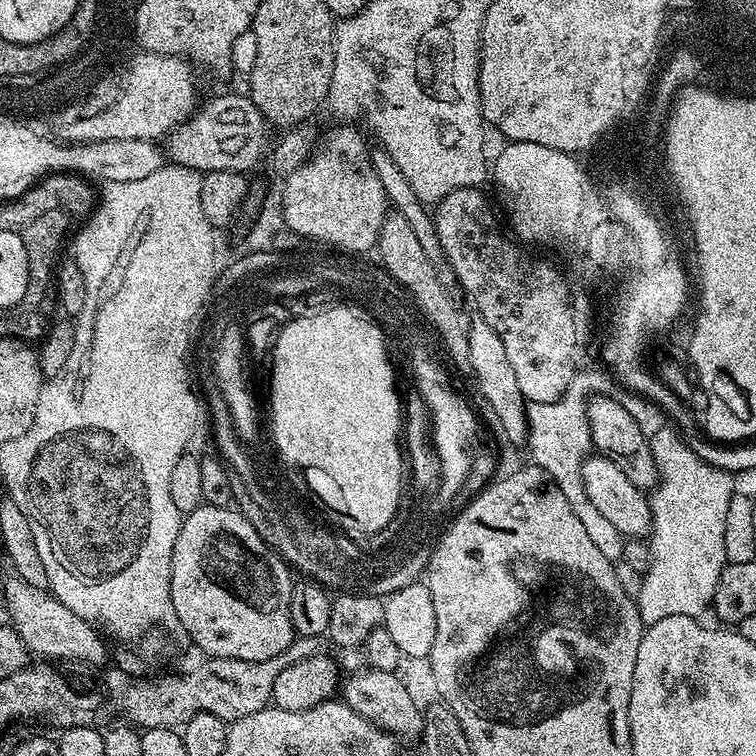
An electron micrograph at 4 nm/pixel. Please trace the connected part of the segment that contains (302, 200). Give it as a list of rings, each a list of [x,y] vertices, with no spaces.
[[[332,128],[324,136],[324,145],[296,168],[282,184],[285,193],[285,207],[289,223],[295,230],[308,232],[308,235],[323,236],[331,239],[334,246],[348,254],[354,252],[372,252],[376,247],[376,239],[382,230],[382,222],[390,211],[390,202],[386,198],[386,190],[382,190],[382,181],[372,165],[370,144],[364,141],[365,133],[356,128]]]

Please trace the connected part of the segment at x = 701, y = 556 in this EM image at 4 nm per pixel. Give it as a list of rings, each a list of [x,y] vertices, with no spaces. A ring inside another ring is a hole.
[[[666,426],[650,437],[650,445],[658,479],[655,488],[650,492],[652,505],[652,531],[647,541],[649,548],[649,569],[642,575],[644,585],[638,592],[637,608],[640,619],[645,625],[660,622],[670,617],[699,617],[712,604],[720,577],[725,575],[726,565],[726,512],[730,498],[734,493],[733,473],[722,470],[718,466],[710,466],[710,462],[702,462],[694,450],[684,441],[675,427]]]

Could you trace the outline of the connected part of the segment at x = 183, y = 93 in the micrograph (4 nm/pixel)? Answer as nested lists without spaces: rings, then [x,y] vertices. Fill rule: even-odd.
[[[144,56],[144,60],[136,60],[136,68],[132,68],[132,76],[128,76],[128,88],[124,88],[124,96],[120,96],[120,104],[116,108],[108,108],[108,112],[100,112],[98,120],[80,120],[64,128],[61,139],[71,144],[88,144],[102,142],[104,139],[144,139],[159,141],[167,137],[182,122],[192,117],[198,107],[196,100],[196,76],[193,65],[183,56]]]

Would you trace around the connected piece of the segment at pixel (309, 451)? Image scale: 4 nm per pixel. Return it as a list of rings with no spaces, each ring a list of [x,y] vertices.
[[[327,307],[323,312],[313,311],[310,316],[297,315],[295,319],[288,321],[283,328],[279,329],[274,340],[274,347],[270,352],[270,364],[272,362],[272,436],[276,439],[276,448],[279,459],[297,460],[297,471],[306,475],[311,483],[311,489],[320,499],[323,507],[336,515],[337,529],[348,534],[361,532],[364,538],[375,535],[382,531],[394,518],[400,508],[400,460],[402,464],[402,396],[396,393],[396,380],[392,377],[394,372],[393,363],[382,363],[382,349],[380,349],[380,335],[368,324],[360,319],[360,312],[351,307],[338,308]]]

